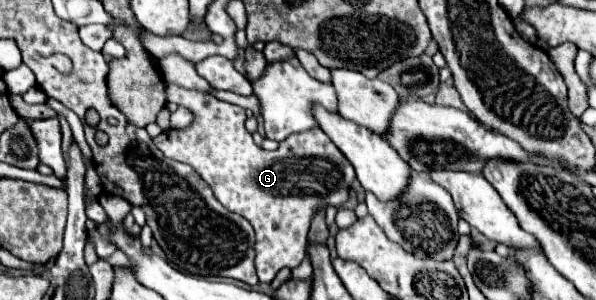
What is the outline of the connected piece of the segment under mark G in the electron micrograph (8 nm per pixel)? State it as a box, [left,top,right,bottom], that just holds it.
[154,84,356,284]

